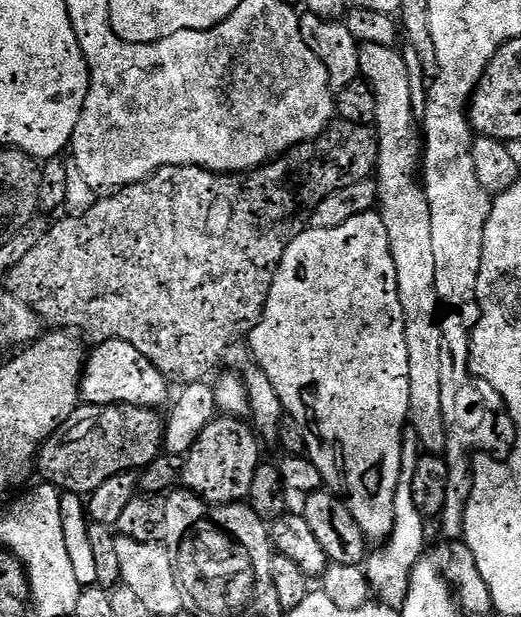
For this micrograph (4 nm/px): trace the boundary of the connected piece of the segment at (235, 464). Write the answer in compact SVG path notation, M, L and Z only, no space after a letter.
M230 415L216 416L214 421L203 428L193 447L186 453L181 474L182 484L196 497L202 497L209 505L234 505L246 502L251 495L253 475L261 464L259 445L261 446L260 438L246 420Z

